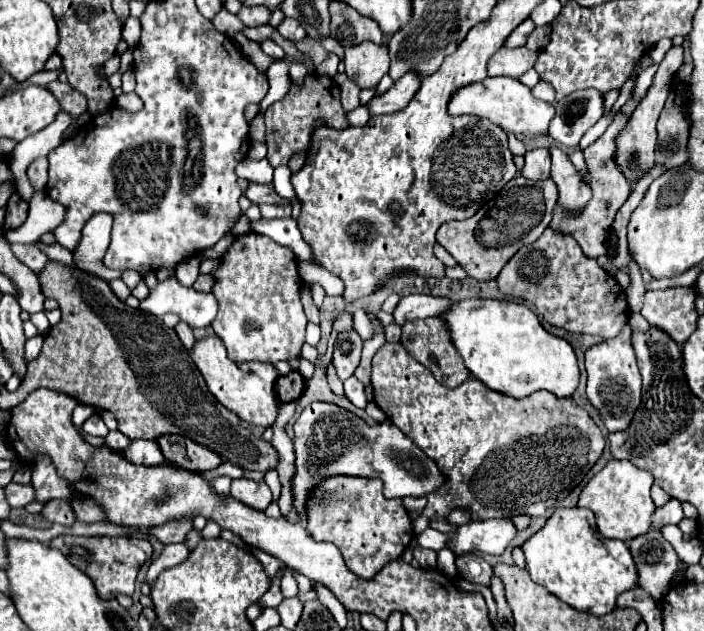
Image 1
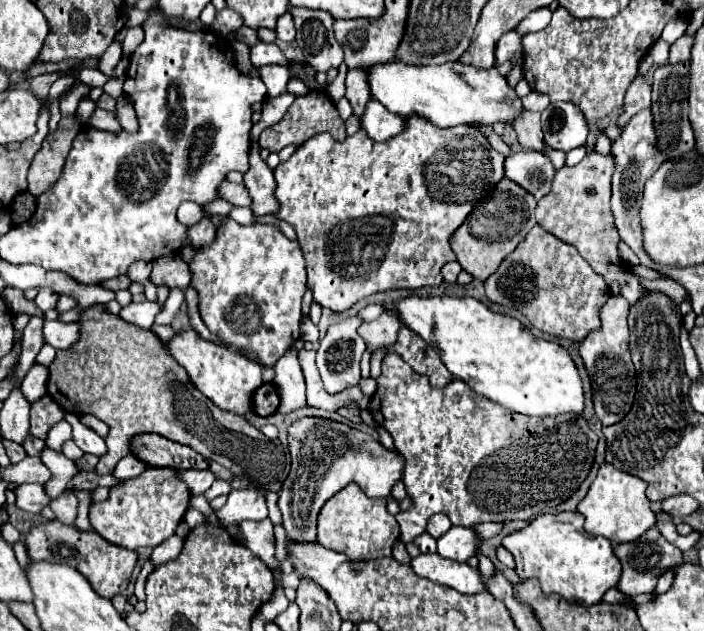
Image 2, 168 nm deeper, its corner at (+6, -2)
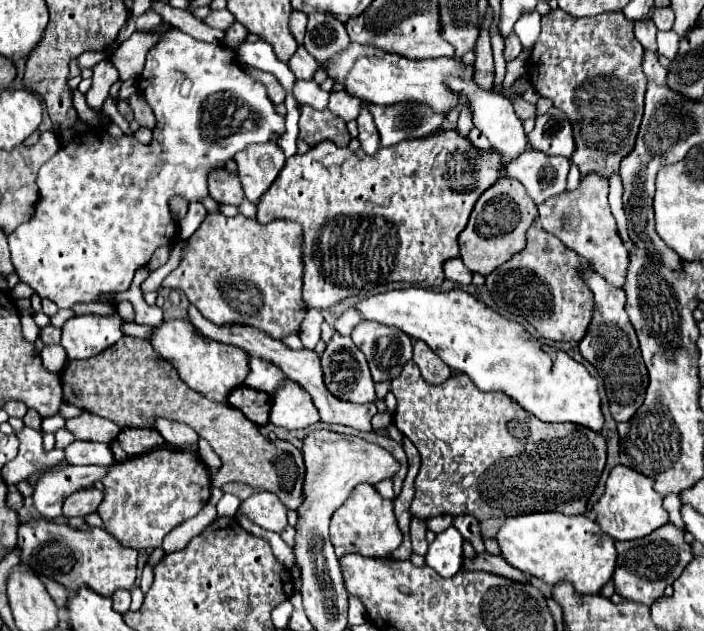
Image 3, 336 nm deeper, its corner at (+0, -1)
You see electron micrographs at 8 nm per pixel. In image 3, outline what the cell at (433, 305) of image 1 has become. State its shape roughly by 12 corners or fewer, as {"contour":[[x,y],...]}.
{"contour":[[359,322],[351,340],[375,384],[397,378],[413,358],[393,326]]}

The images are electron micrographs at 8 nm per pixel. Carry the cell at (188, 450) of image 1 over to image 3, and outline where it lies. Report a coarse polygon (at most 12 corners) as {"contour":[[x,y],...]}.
{"contour":[[123,428],[111,440],[117,462],[163,446],[157,430]]}

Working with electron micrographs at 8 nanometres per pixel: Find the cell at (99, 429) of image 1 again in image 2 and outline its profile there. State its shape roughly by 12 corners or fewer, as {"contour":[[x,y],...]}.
{"contour":[[65,415],[73,425],[73,441],[91,455],[105,455],[105,439],[83,425]]}

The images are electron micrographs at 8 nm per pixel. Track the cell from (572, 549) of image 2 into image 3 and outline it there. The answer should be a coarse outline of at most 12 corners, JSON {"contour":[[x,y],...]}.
{"contour":[[587,516],[507,518],[501,556],[547,584],[599,594],[615,544]]}

